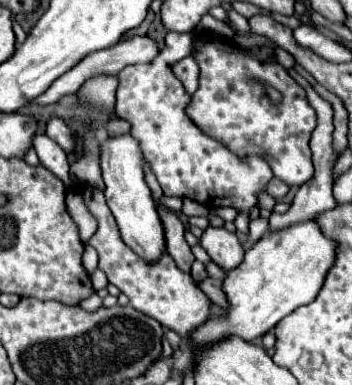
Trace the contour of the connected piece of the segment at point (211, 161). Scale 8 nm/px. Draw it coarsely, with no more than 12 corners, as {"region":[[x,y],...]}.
{"region":[[194,33],[118,73],[130,123],[164,195],[238,211],[246,233],[274,177],[188,119],[172,69]]}

